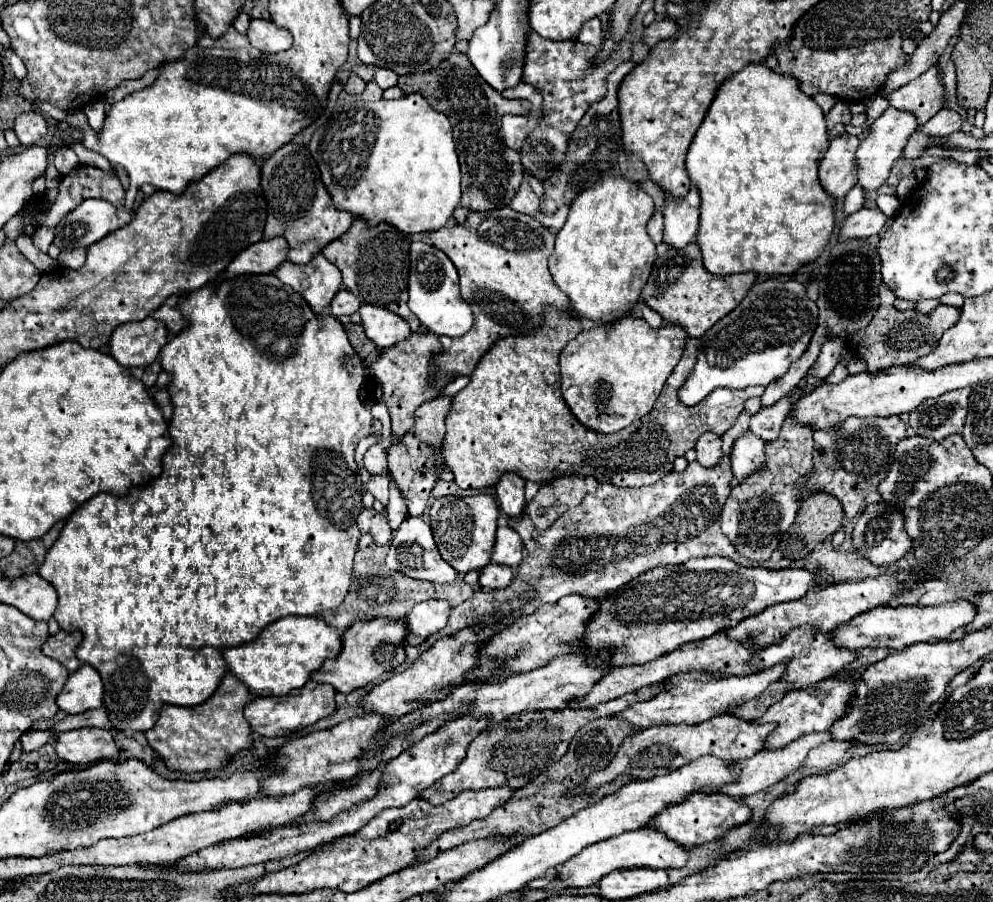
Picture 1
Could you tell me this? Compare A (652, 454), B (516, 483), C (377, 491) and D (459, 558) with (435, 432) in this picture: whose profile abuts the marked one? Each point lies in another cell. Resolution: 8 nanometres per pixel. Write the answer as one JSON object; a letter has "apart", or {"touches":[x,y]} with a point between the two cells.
{"A":{"touches":[444,422]},"B":"apart","C":"apart","D":"apart"}

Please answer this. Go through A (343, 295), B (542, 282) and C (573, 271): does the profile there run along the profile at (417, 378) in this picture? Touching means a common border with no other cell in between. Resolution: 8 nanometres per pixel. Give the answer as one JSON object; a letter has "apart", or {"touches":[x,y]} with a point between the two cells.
{"A":"apart","B":{"touches":[436,352]},"C":"apart"}

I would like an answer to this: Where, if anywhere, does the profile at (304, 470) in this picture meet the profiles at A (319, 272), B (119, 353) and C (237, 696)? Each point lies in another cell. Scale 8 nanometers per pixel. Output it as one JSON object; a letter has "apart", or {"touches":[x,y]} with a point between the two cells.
{"A":{"touches":[299,293]},"B":{"touches":[160,349]},"C":{"touches":[186,706]}}

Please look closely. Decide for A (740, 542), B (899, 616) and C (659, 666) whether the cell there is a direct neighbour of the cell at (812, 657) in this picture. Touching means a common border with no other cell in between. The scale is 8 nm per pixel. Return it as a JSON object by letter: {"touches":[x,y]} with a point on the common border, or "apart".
{"A":"apart","B":{"touches":[840,647]},"C":{"touches":[748,661]}}

